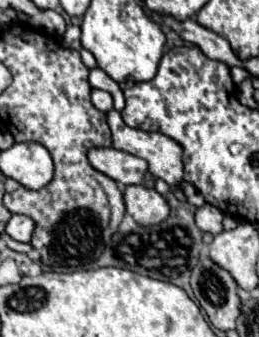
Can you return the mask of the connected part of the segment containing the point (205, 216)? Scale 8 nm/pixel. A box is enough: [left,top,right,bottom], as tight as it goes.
[195,203,223,235]

